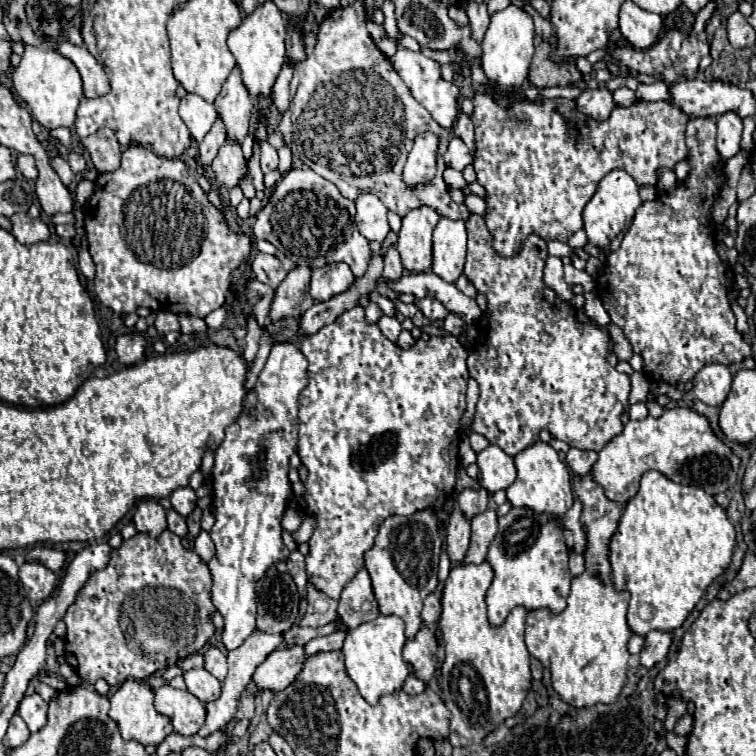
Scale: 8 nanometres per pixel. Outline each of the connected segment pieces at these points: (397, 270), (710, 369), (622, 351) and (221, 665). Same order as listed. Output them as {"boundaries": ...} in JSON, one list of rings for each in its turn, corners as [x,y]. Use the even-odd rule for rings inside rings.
{"boundaries":[[[[396,244],[388,246],[384,250],[384,270],[382,270],[382,276],[388,278],[388,280],[398,280],[402,276],[402,262],[400,262],[400,254],[396,250]]],[[[706,364],[692,380],[694,394],[708,406],[720,406],[732,384],[732,374],[724,364]]],[[[608,324],[608,326],[606,326],[606,330],[608,330],[610,338],[612,338],[612,344],[614,344],[614,354],[618,356],[618,360],[630,360],[634,352],[632,352],[630,342],[624,338],[622,330],[620,330],[616,324]]],[[[210,646],[204,650],[204,668],[216,676],[218,680],[226,678],[228,672],[228,664],[226,664],[226,654],[220,652],[216,646]]]]}

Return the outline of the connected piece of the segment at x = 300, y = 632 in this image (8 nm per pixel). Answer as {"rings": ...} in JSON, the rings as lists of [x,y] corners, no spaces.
{"rings":[[[334,622],[332,624],[326,624],[326,626],[320,626],[320,628],[300,628],[298,624],[292,626],[288,632],[284,632],[284,640],[280,644],[280,648],[290,648],[290,646],[304,646],[306,642],[310,642],[312,638],[318,638],[318,636],[326,636],[326,634],[332,634],[336,630]]]}

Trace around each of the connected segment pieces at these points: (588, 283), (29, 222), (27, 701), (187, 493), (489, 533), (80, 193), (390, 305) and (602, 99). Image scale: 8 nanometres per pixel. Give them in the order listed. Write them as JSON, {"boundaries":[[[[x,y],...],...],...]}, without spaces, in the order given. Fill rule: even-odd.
{"boundaries":[[[[566,260],[566,264],[564,264],[564,274],[566,274],[566,282],[568,282],[570,286],[580,284],[580,286],[584,286],[584,290],[594,290],[594,288],[596,288],[594,278],[588,276],[586,272],[580,272],[580,270],[574,268],[574,266],[570,264],[570,260]]],[[[16,212],[10,220],[12,220],[12,234],[20,244],[36,244],[50,238],[48,226],[38,218],[30,218],[26,212]]],[[[38,694],[24,696],[18,706],[18,714],[26,722],[30,732],[36,732],[46,724],[46,712],[48,712],[48,704]]],[[[184,486],[184,488],[176,488],[172,494],[170,494],[170,502],[172,502],[172,508],[182,514],[182,516],[188,516],[194,508],[196,508],[196,492],[190,488],[190,486]]],[[[490,508],[472,520],[470,548],[466,552],[464,562],[466,564],[482,564],[486,560],[486,552],[488,552],[488,546],[494,536],[496,536],[496,510]]],[[[80,180],[78,186],[76,186],[76,202],[78,202],[80,206],[84,206],[84,204],[92,198],[92,194],[94,194],[94,182],[90,182],[90,180]]],[[[372,290],[370,300],[376,302],[376,304],[382,308],[382,312],[384,312],[386,316],[394,316],[394,302],[392,302],[390,298],[386,298],[386,296],[380,296],[378,290]]],[[[604,88],[598,90],[584,90],[578,98],[576,98],[576,106],[580,112],[584,112],[584,116],[592,118],[592,120],[608,120],[610,112],[614,110],[614,100],[612,94]]]]}

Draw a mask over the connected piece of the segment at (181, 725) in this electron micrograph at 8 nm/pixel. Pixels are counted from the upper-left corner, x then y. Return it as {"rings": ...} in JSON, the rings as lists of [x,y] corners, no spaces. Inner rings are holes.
{"rings":[[[164,684],[154,690],[154,704],[162,716],[170,718],[174,732],[180,736],[192,736],[204,724],[206,704],[188,690],[176,690]]]}

